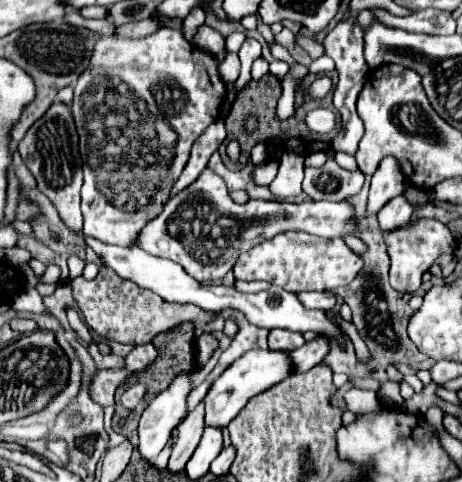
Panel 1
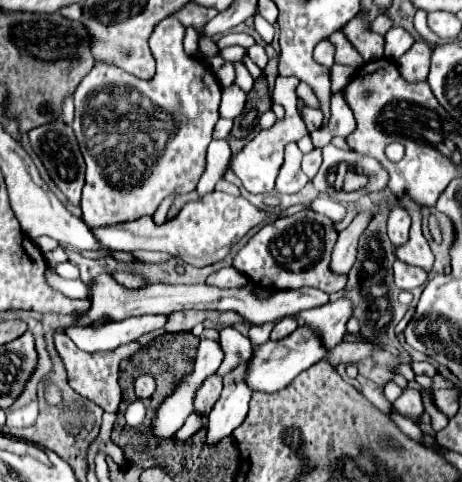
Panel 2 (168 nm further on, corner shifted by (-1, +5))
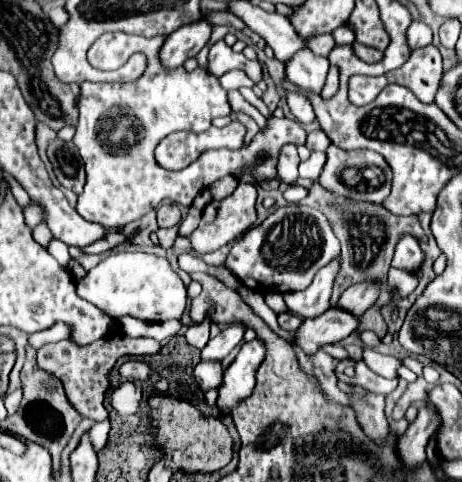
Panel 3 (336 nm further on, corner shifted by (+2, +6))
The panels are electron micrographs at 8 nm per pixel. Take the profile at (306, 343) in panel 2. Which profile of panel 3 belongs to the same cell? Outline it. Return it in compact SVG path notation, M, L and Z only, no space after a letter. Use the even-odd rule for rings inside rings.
M329 308L317 318L305 318L293 332L291 344L299 346L307 356L315 354L327 344L341 342L359 326L359 318L337 308Z

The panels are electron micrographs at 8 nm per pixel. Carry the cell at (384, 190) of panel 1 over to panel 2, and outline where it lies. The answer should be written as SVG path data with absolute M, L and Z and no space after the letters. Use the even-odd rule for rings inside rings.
M358 215L354 219L354 223L342 231L338 235L338 241L334 245L334 251L332 251L332 261L330 261L330 269L332 273L336 275L348 275L354 261L356 261L356 247L358 247L358 237L364 233L368 221L372 217L370 215Z

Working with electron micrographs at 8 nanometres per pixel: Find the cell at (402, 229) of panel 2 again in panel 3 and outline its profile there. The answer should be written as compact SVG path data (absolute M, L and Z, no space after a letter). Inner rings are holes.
M403 234L395 246L393 266L417 270L417 268L421 268L421 264L423 264L423 252L419 248L419 242L413 236Z

